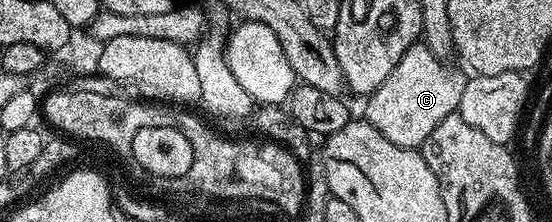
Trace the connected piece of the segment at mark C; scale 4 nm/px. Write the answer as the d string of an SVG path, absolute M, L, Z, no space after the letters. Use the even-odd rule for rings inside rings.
M416 42L405 52L385 82L368 96L364 119L399 148L422 147L438 122L458 111L468 82L464 71L447 66L428 50L426 44Z

